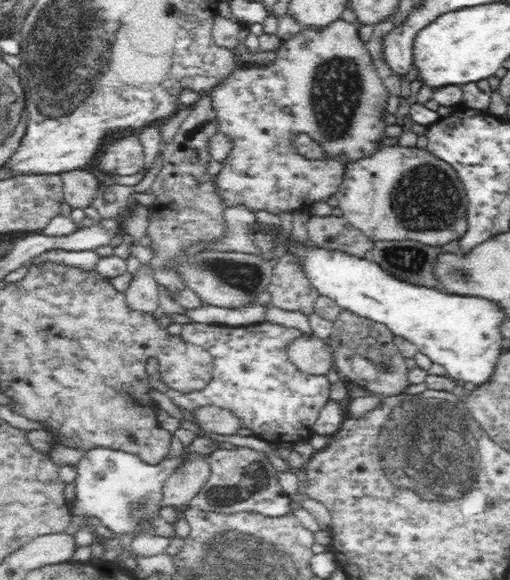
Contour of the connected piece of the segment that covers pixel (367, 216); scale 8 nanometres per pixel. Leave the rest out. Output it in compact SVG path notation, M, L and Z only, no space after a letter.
M385 146L368 156L347 161L336 197L343 217L354 227L376 241L416 241L430 247L440 247L460 239L468 229L468 196L458 172L432 152L420 147Z

